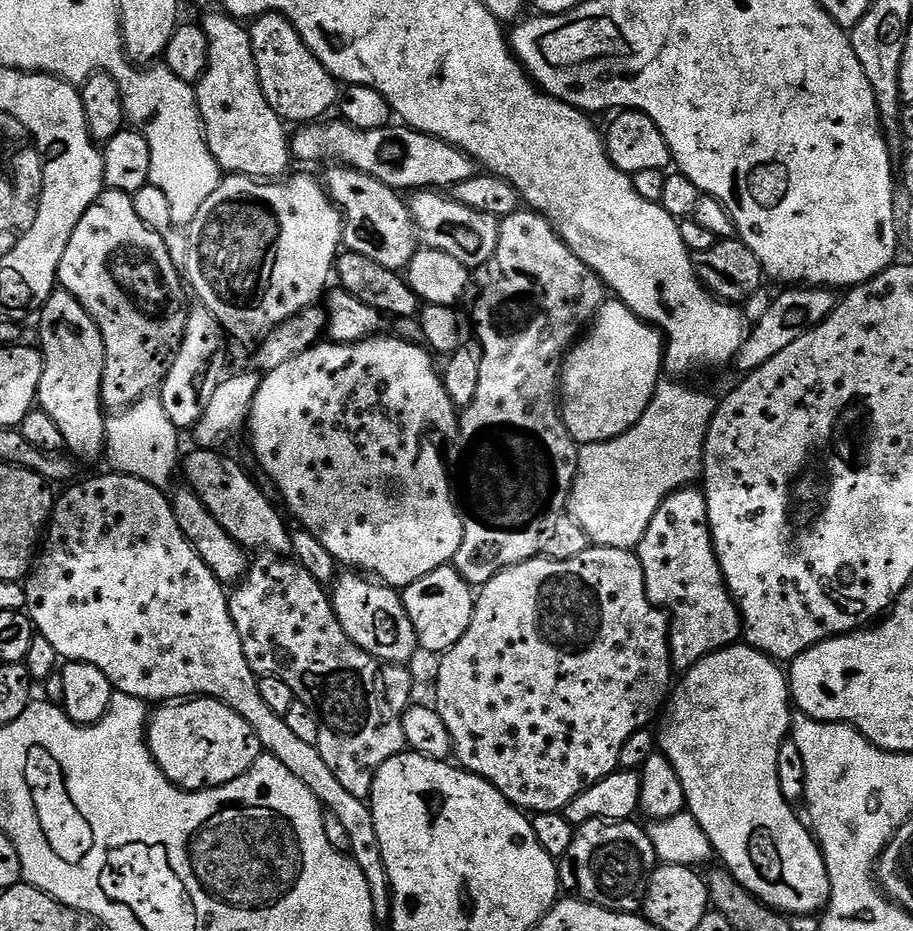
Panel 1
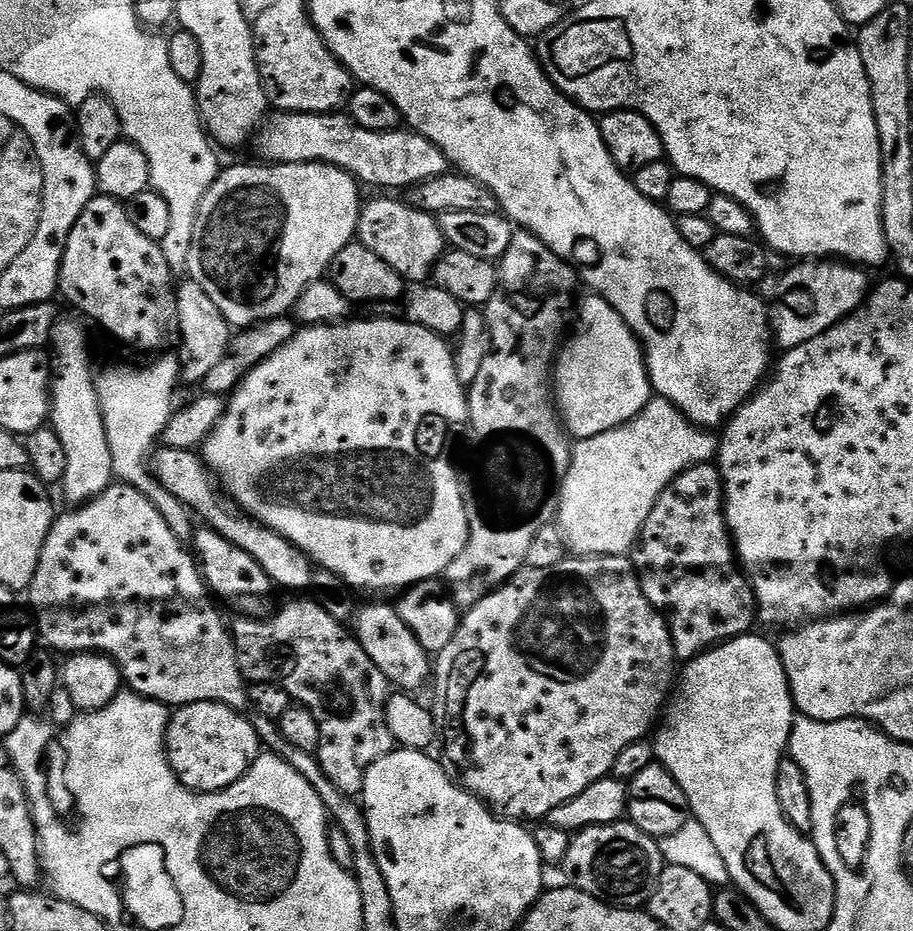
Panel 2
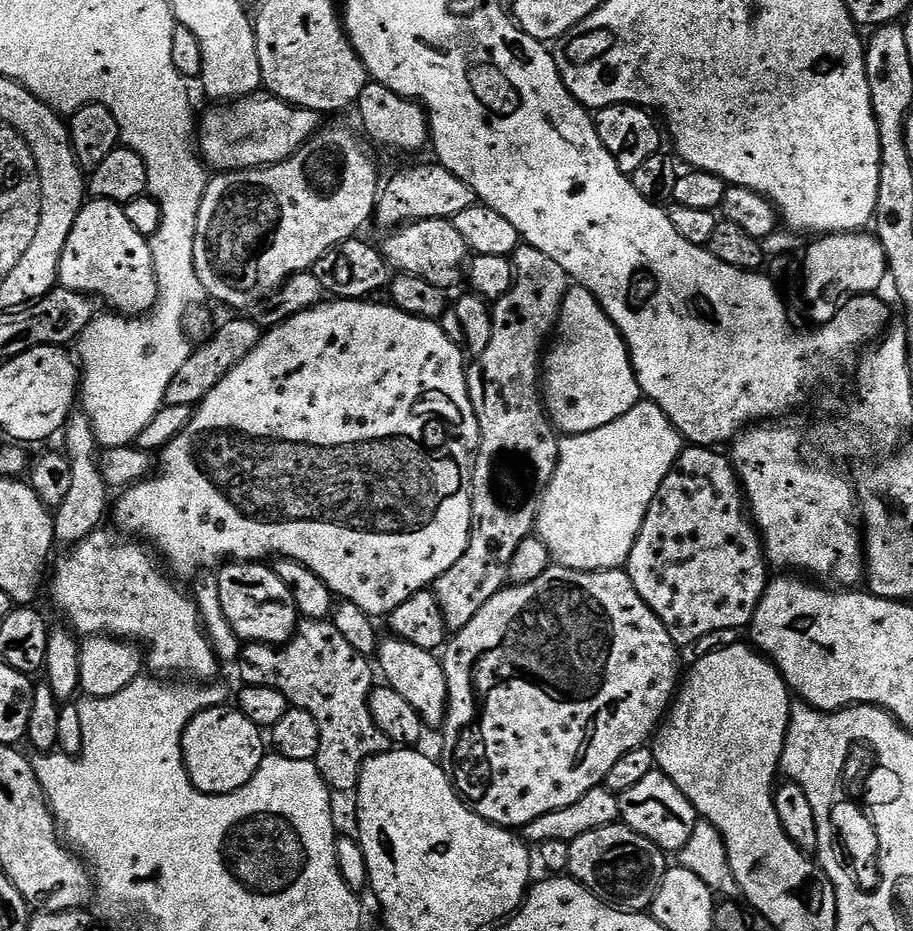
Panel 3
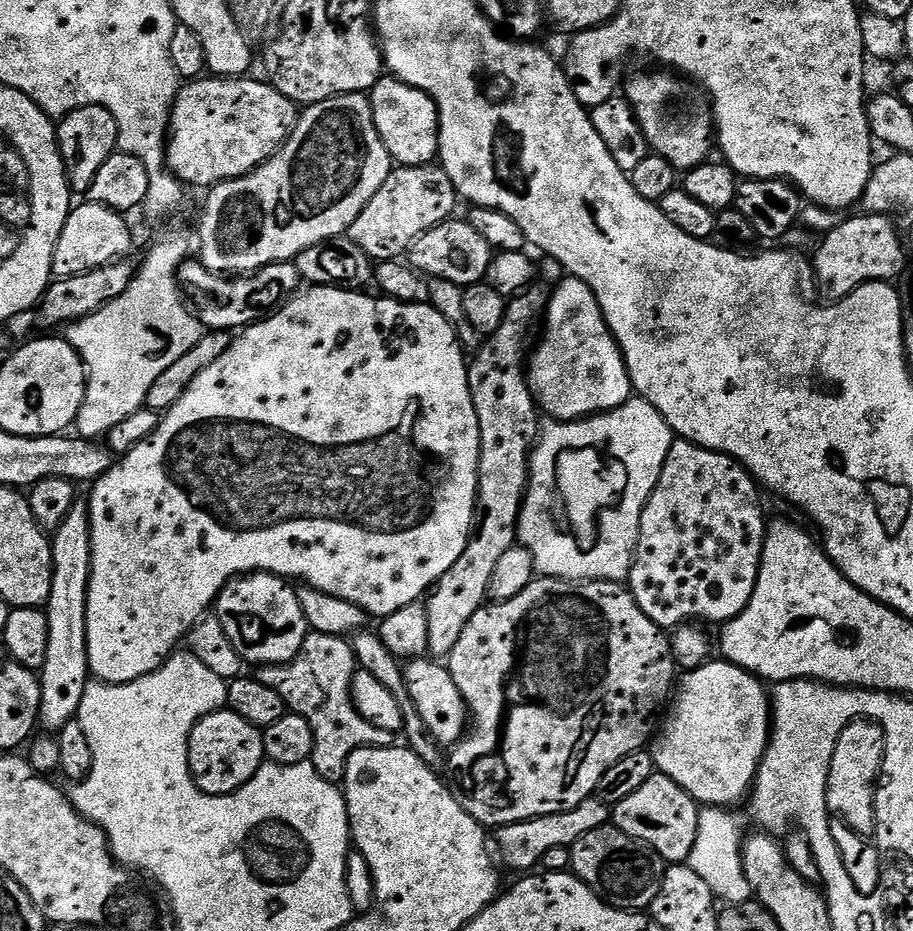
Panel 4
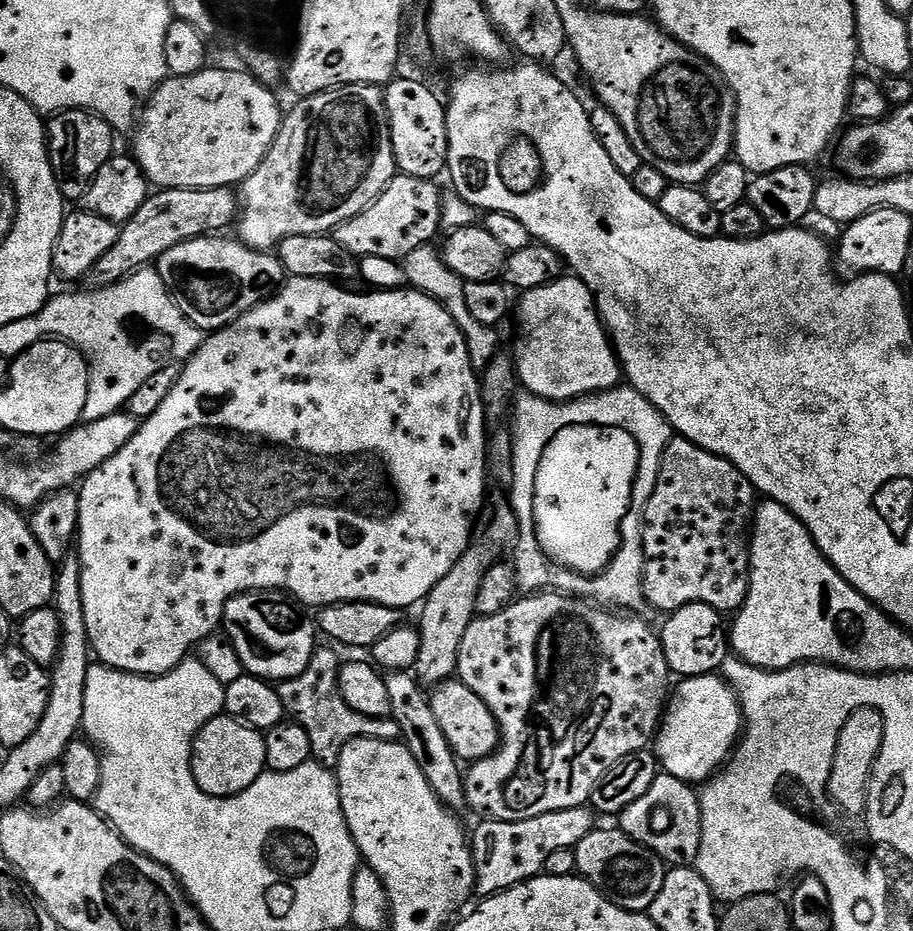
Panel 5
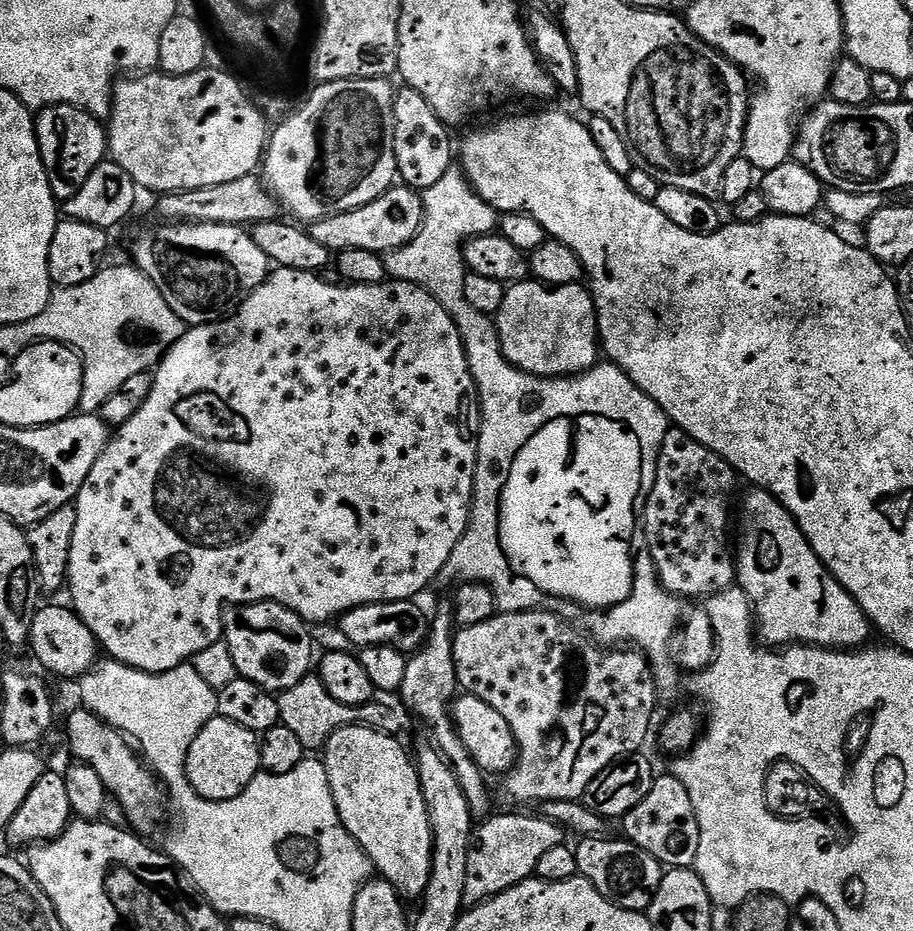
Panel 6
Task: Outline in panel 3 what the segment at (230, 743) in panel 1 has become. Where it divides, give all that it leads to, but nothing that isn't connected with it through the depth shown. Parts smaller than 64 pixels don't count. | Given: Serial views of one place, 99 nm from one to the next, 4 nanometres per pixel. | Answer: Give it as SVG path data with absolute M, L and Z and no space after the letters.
M217 706L200 711L184 728L180 745L184 751L184 765L192 785L211 796L230 794L260 769L266 755L266 736L261 728L254 726L250 718L241 714L239 707Z

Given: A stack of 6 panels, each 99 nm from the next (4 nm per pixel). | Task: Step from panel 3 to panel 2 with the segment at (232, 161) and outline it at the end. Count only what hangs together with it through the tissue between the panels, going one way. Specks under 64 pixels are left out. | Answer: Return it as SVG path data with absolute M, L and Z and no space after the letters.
M273 111L265 119L257 133L254 145L260 151L261 161L273 164L336 164L355 176L361 185L369 184L372 188L408 188L415 189L416 185L438 178L449 171L450 165L446 154L430 138L420 136L411 130L394 132L375 132L358 126L351 115L340 112L323 112L322 114L302 114L301 112Z

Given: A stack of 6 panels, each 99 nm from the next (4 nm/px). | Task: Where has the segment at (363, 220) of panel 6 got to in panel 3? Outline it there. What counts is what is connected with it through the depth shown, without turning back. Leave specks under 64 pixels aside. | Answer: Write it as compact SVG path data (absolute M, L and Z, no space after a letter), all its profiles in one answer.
M439 162L432 164L416 164L413 168L404 168L388 185L379 189L376 198L376 211L374 213L375 223L380 223L384 230L399 228L406 224L411 224L413 220L452 220L462 210L473 207L477 203L474 190L458 174L450 174Z

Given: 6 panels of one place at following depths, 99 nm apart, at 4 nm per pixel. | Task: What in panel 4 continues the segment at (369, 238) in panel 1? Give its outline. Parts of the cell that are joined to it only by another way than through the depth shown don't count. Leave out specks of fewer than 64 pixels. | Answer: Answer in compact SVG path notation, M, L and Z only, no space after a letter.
M453 218L426 230L412 244L406 253L406 260L411 267L425 277L445 280L459 284L461 289L471 284L478 284L488 279L490 262L494 258L492 245L474 230L467 219Z

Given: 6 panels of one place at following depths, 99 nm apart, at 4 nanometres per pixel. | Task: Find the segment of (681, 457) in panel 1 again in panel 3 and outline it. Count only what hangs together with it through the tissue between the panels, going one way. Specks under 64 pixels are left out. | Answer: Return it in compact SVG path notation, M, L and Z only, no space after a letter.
M651 402L636 404L626 410L622 418L610 422L610 426L598 426L598 430L577 436L564 436L560 440L554 476L540 498L538 517L538 535L552 553L560 554L563 548L573 548L572 556L564 556L561 560L559 557L559 567L601 572L603 568L627 565L638 530L646 518L646 510L685 447L684 437L672 425L670 418L666 418L659 406Z

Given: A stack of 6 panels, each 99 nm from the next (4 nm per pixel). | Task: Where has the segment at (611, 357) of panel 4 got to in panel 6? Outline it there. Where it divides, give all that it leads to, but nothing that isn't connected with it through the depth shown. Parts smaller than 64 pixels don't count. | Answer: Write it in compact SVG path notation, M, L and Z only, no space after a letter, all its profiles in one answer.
M525 278L504 293L502 306L494 317L496 331L500 333L500 349L516 368L532 376L577 376L598 363L598 329L596 327L596 301L583 283L549 288L538 280Z

